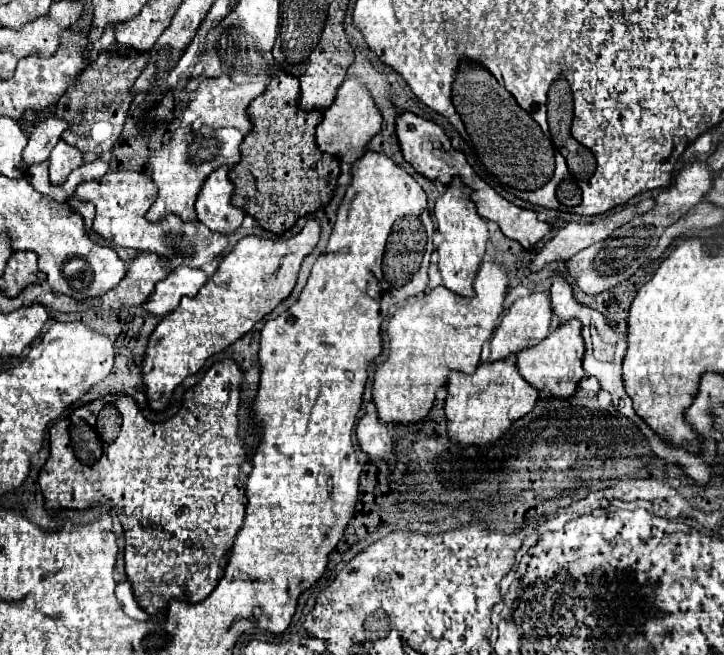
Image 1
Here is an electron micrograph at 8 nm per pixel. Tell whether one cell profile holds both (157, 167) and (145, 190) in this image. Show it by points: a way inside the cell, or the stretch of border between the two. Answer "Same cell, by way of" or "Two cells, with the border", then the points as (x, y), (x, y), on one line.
Two cells, with the border (146, 173), (149, 174), (150, 179), (152, 179), (157, 187), (156, 200), (148, 209), (146, 218)

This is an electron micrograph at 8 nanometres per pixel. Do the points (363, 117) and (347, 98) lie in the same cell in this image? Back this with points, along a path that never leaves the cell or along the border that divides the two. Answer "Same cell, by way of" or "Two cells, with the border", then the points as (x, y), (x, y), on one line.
Same cell, by way of (350, 111)

